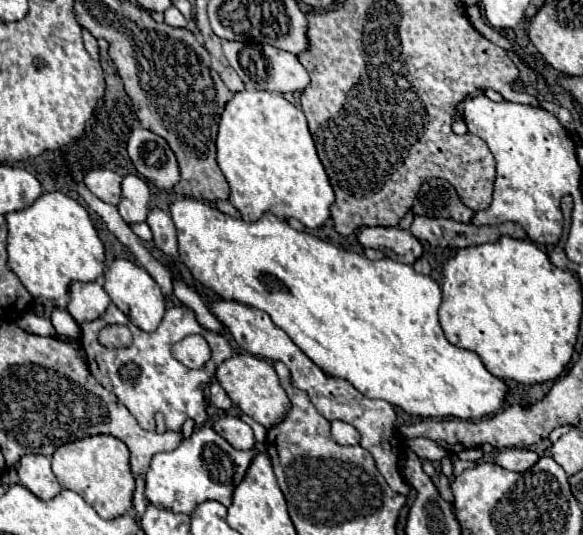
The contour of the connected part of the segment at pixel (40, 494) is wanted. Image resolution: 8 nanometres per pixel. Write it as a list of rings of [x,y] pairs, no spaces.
[[[24,455],[20,459],[18,477],[28,491],[32,491],[38,499],[44,499],[44,501],[56,497],[62,491],[62,487],[58,485],[52,473],[50,459],[44,455]]]

